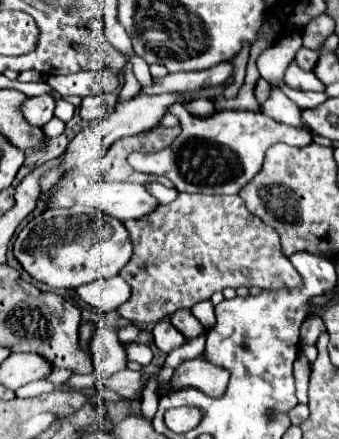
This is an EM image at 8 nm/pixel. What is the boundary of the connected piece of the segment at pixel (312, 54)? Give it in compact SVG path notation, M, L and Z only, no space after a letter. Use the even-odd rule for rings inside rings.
M301 47L301 49L297 51L297 55L295 55L295 63L297 63L301 69L305 69L305 71L311 71L311 69L315 67L317 59L319 59L319 53L317 53L317 51L311 51L311 49L307 49L307 47Z

